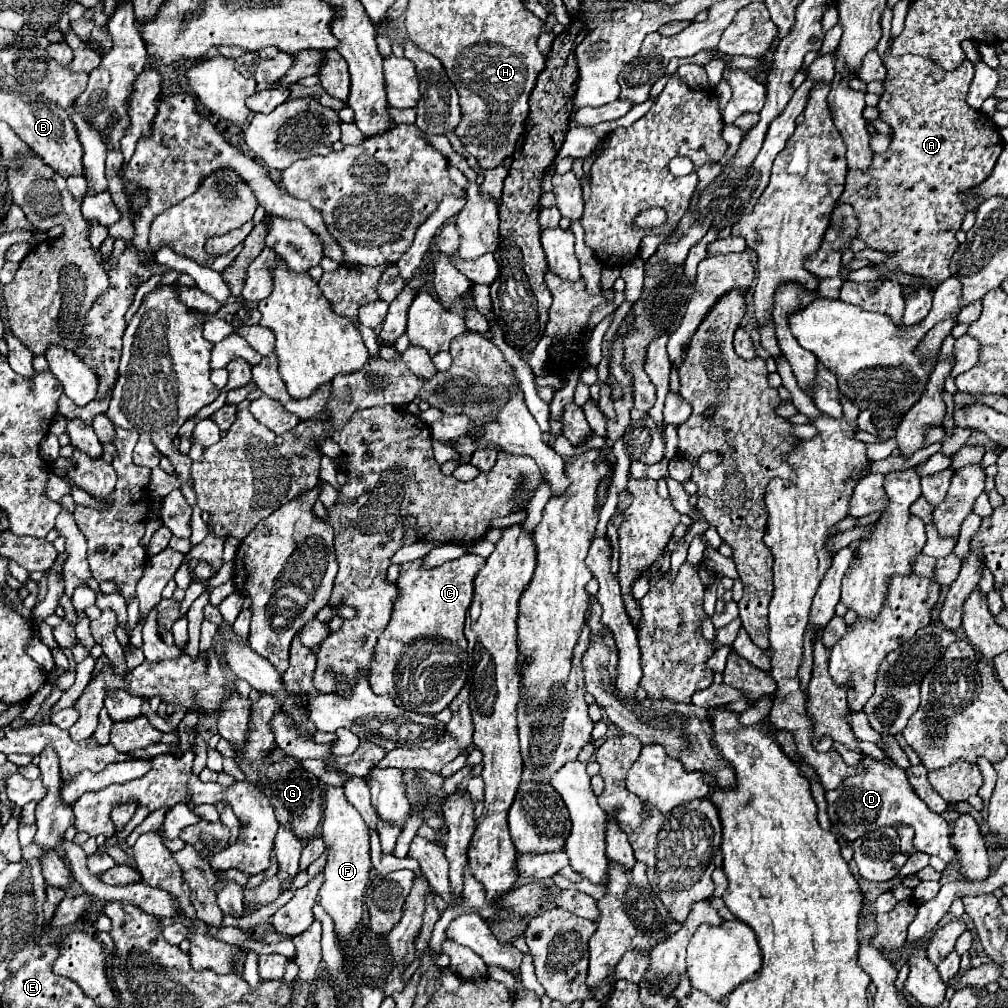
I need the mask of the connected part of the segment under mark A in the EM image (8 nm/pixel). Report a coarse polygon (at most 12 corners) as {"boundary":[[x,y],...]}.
{"boundary":[[883,64],[893,130],[847,172],[857,238],[879,264],[951,276],[963,192],[987,180],[999,128],[967,104],[973,64]]}

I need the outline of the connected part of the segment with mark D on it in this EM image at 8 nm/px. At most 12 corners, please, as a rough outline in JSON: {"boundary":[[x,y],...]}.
{"boundary":[[865,758],[867,772],[825,794],[849,844],[867,828],[909,824],[915,848],[953,864],[941,814],[905,770]]}

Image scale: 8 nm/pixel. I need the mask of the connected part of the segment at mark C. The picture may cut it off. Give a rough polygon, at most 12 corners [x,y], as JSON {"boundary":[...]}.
{"boundary":[[485,558],[405,562],[369,684],[437,714],[467,682]]}

